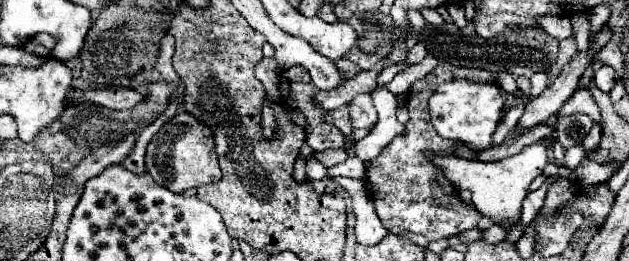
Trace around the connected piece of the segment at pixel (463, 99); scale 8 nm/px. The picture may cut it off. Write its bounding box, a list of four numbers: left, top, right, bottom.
[429,81,503,151]

